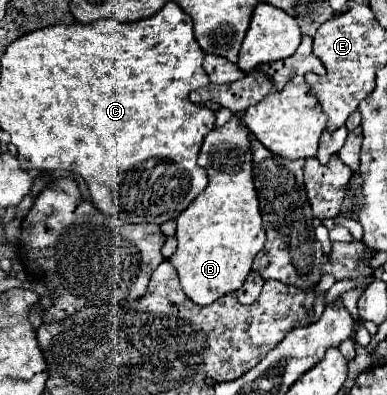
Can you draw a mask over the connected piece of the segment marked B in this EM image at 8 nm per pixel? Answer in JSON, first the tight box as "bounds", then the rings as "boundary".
{"bounds":[169,116,265,306],"boundary":[[[237,116],[207,134],[197,162],[207,170],[209,184],[191,202],[191,206],[177,216],[175,236],[179,246],[169,262],[179,272],[183,292],[195,304],[205,306],[243,286],[247,274],[251,272],[253,258],[265,244],[265,230],[253,186],[249,134],[239,124]]]}

